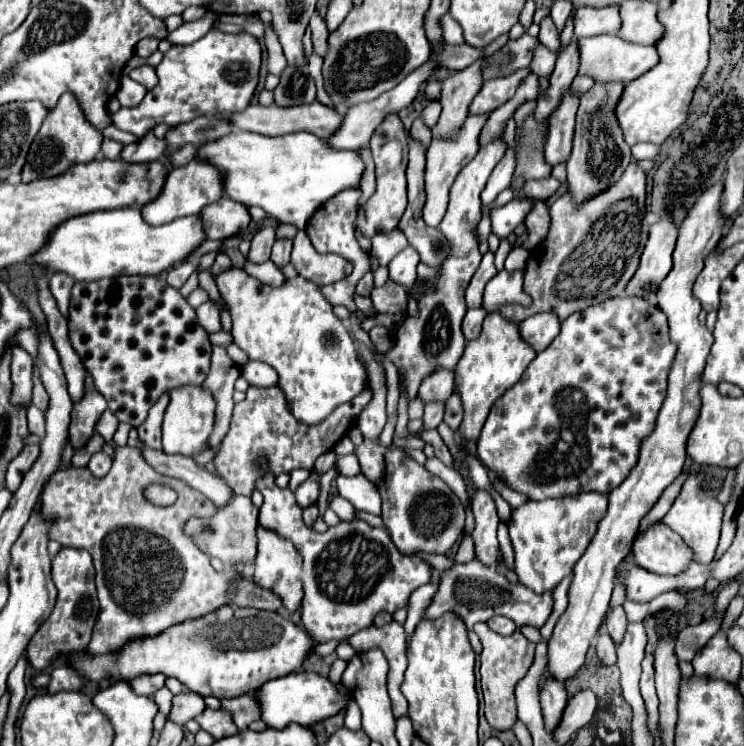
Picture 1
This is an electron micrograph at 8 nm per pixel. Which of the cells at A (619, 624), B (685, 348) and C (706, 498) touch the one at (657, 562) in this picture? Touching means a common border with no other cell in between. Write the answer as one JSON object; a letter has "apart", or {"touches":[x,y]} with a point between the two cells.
{"A":"apart","B":{"touches":[632,543]},"C":{"touches":[680,536]}}

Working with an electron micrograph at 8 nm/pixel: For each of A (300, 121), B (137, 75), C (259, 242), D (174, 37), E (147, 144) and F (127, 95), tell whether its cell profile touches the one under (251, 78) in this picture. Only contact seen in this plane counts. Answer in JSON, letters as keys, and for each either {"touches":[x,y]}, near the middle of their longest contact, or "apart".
{"A":{"touches":[238,111]},"B":{"touches":[157,79]},"C":"apart","D":{"touches":[192,42]},"E":{"touches":[145,134]},"F":{"touches":[138,105]}}

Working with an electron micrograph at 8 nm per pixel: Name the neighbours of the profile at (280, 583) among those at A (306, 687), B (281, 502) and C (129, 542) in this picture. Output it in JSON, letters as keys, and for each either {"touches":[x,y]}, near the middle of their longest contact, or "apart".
{"A":"apart","B":{"touches":[296,550]},"C":{"touches":[266,588]}}

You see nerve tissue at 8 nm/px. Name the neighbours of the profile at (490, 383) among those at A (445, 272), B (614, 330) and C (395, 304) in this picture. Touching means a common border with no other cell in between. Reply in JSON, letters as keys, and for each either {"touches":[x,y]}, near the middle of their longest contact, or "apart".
{"A":{"touches":[460,355]},"B":{"touches":[502,395]},"C":"apart"}

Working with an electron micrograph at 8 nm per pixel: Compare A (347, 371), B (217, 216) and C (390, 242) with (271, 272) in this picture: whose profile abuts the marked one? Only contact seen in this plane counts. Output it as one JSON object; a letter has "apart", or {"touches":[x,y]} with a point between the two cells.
{"A":{"touches":[261,280]},"B":"apart","C":"apart"}

